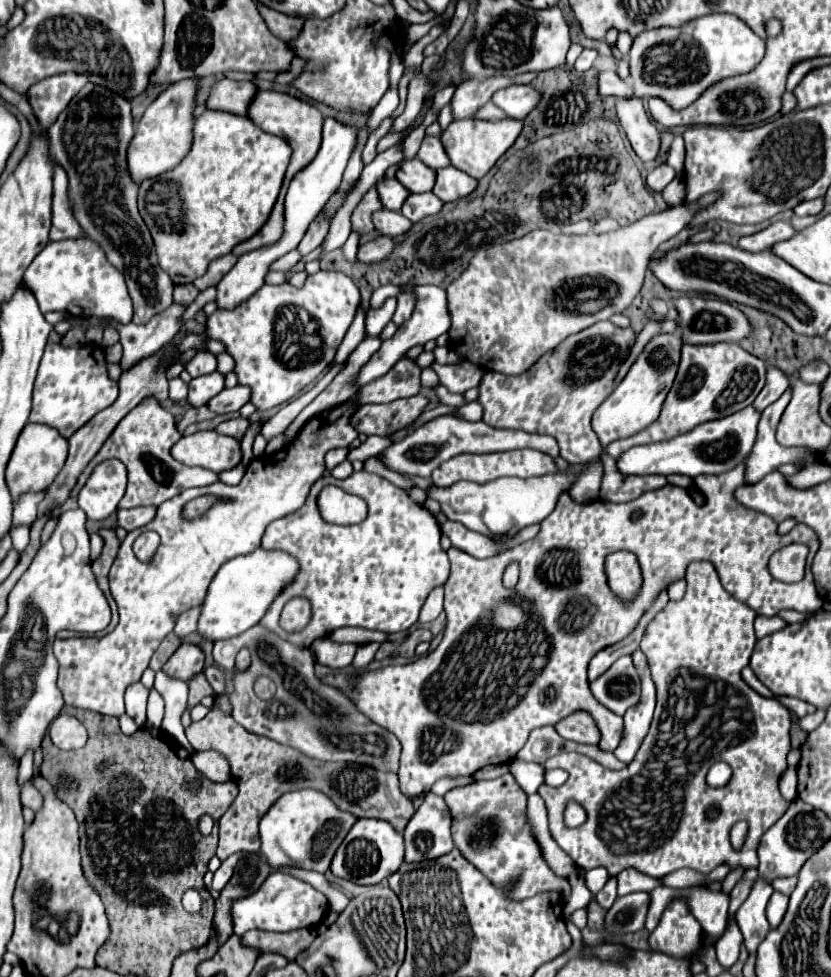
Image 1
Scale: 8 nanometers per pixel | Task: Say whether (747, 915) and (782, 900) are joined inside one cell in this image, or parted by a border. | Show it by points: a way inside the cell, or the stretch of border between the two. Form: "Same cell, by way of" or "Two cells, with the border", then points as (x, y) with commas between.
Two cells, with the border (771, 929), (770, 923), (768, 923), (766, 917), (766, 907), (768, 901), (770, 900), (770, 897), (772, 896), (772, 893), (775, 891)

